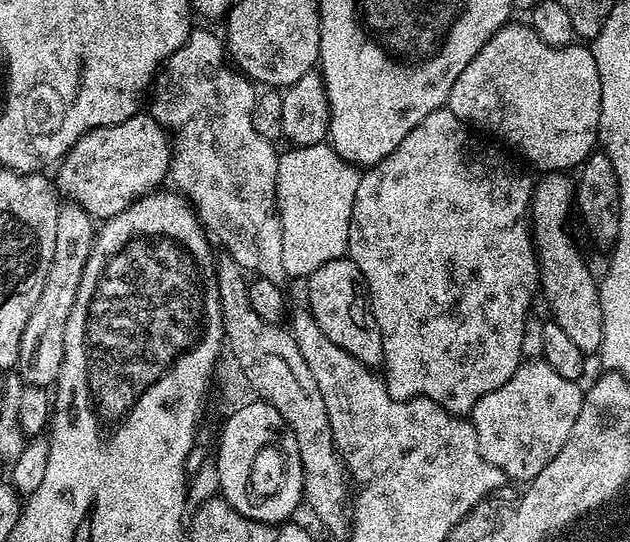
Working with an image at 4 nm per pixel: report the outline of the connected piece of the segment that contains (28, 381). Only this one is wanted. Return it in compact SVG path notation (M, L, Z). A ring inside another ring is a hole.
M73 201L59 206L56 217L56 249L52 253L52 265L48 269L40 301L36 301L28 317L28 325L24 325L24 333L20 337L16 373L23 384L46 389L49 388L49 383L51 386L58 382L58 374L64 361L64 329L68 325L68 313L72 313L72 305L76 305L80 273L84 265L91 262L90 254L95 234L95 220L90 218L90 214L83 207Z

